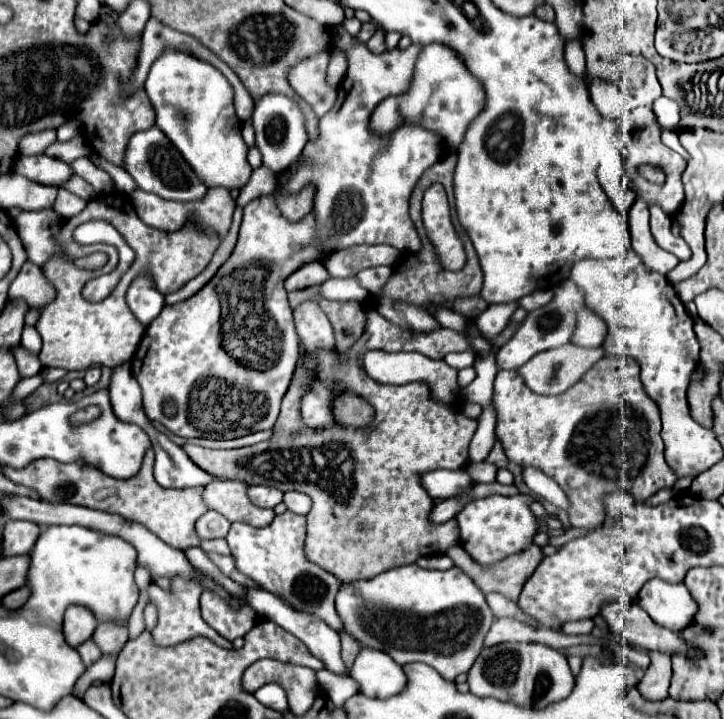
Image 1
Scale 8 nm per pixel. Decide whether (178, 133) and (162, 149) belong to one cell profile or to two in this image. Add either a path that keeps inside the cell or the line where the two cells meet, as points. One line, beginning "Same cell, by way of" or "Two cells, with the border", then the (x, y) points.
Two cells, with the border (155, 124), (165, 133), (169, 141), (179, 150), (179, 153), (181, 153), (185, 161), (191, 166), (191, 169), (197, 174), (197, 177), (208, 188)

